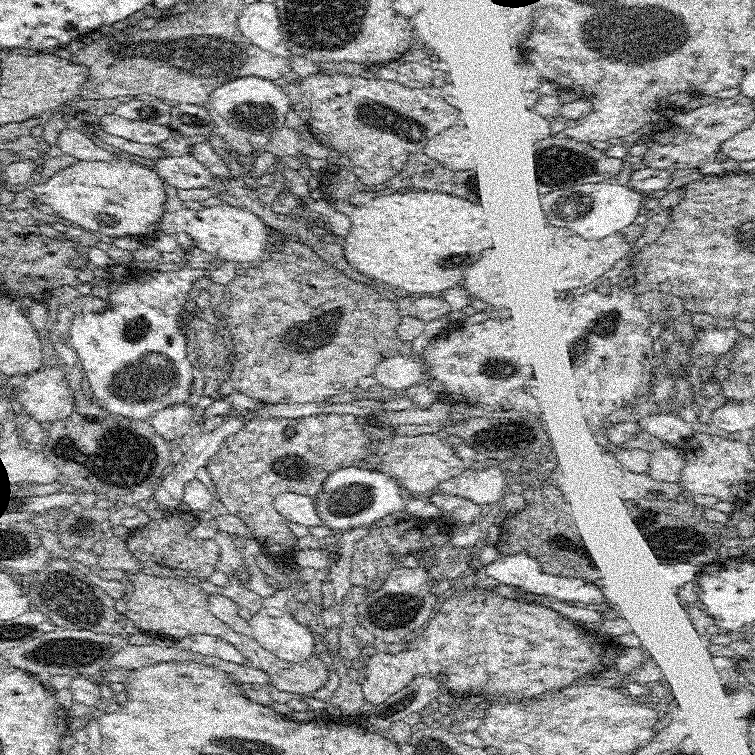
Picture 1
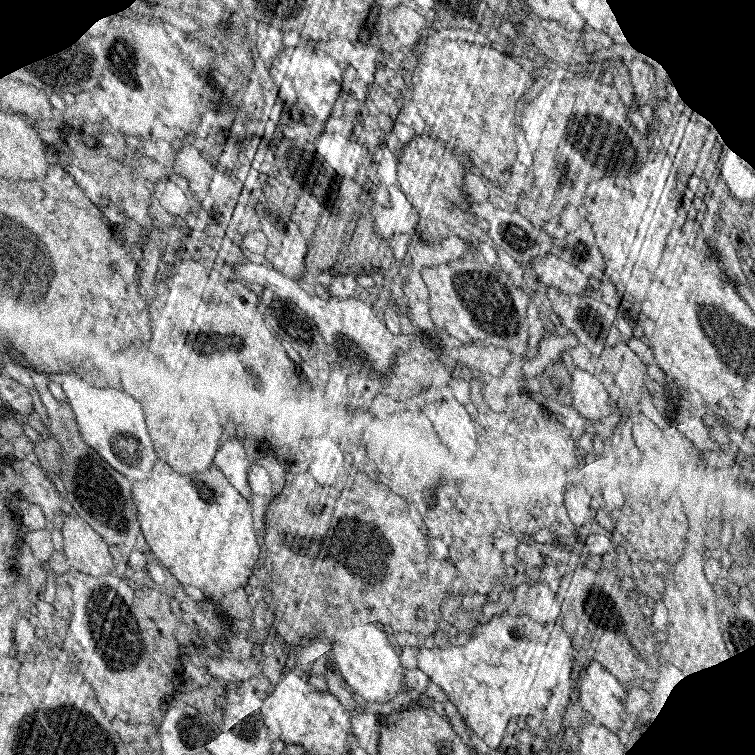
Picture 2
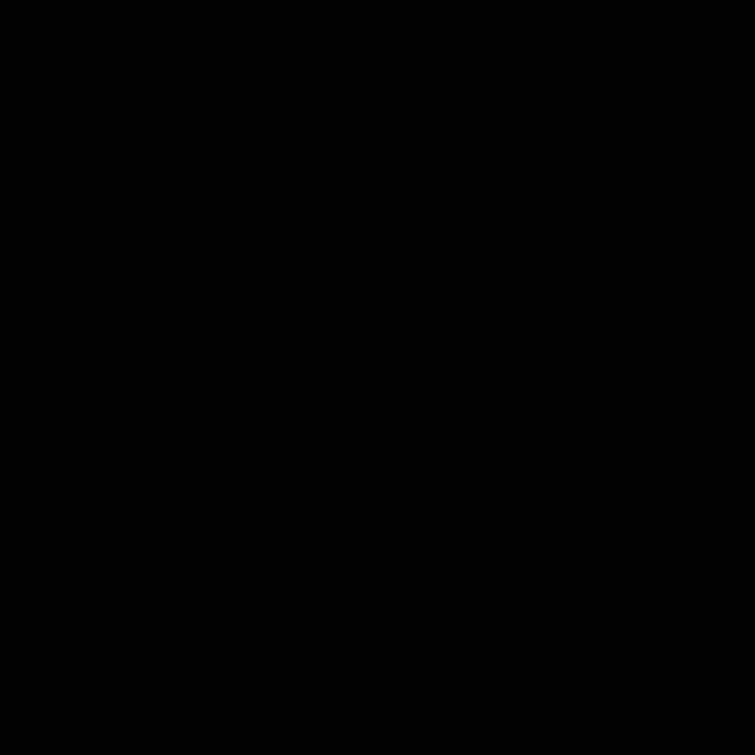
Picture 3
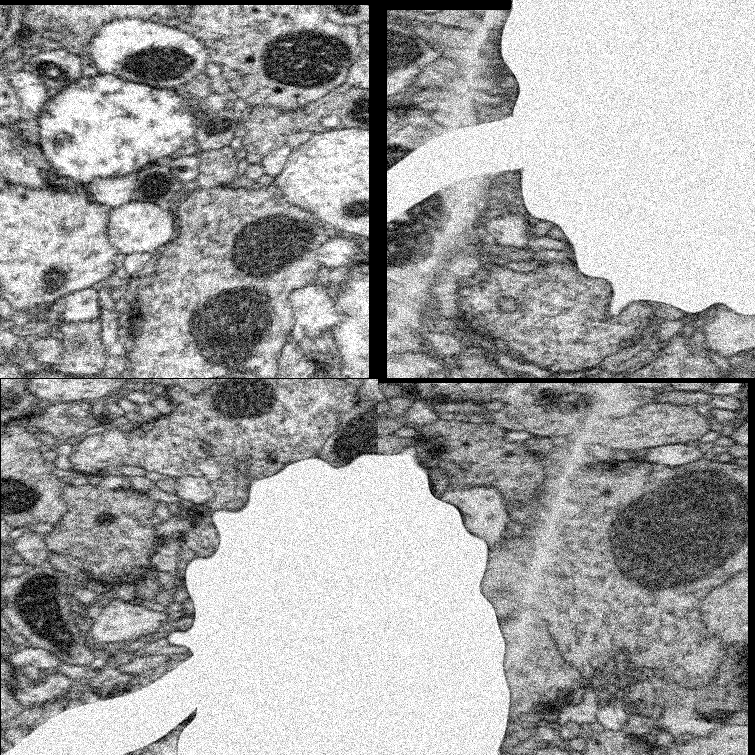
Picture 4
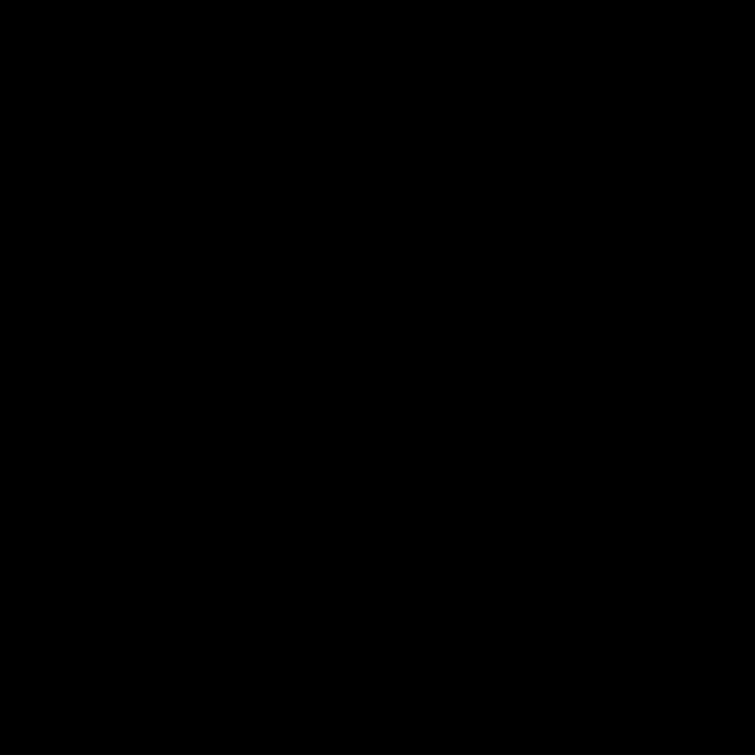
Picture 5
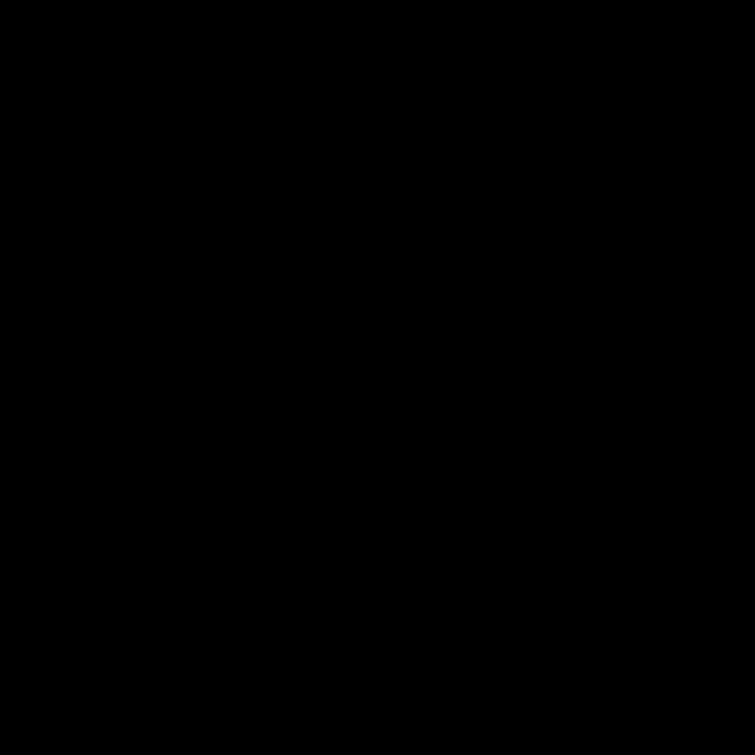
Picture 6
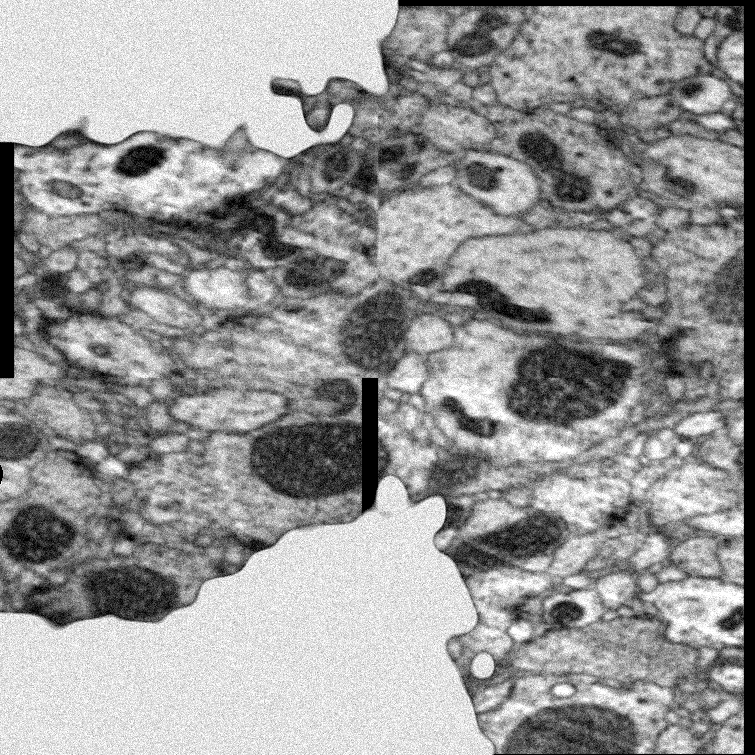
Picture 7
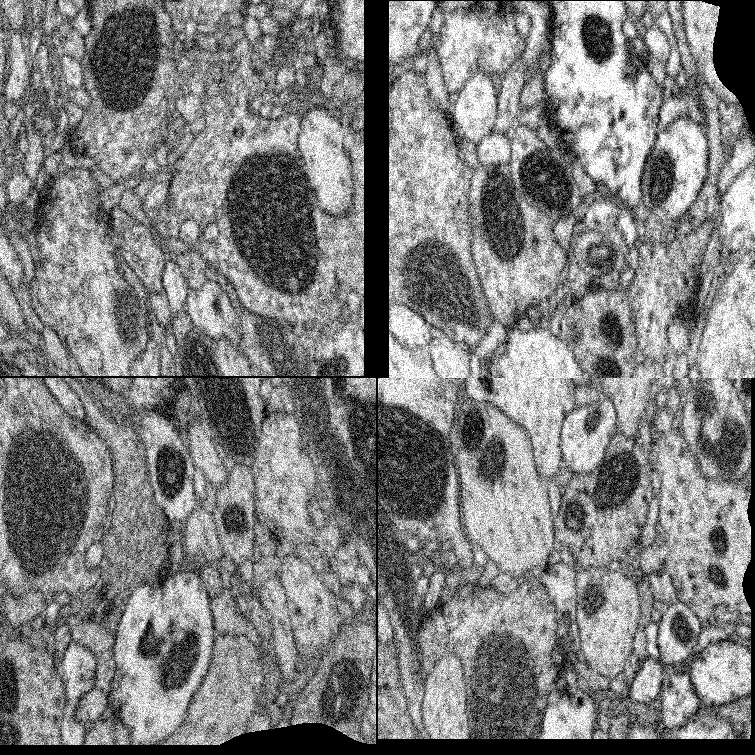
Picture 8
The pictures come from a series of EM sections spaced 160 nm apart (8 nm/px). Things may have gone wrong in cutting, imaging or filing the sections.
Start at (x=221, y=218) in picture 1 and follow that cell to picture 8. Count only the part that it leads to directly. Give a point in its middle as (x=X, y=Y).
(x=473, y=114)

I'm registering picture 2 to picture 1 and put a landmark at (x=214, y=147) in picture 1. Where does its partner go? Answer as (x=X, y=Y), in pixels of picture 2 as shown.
(x=294, y=728)

